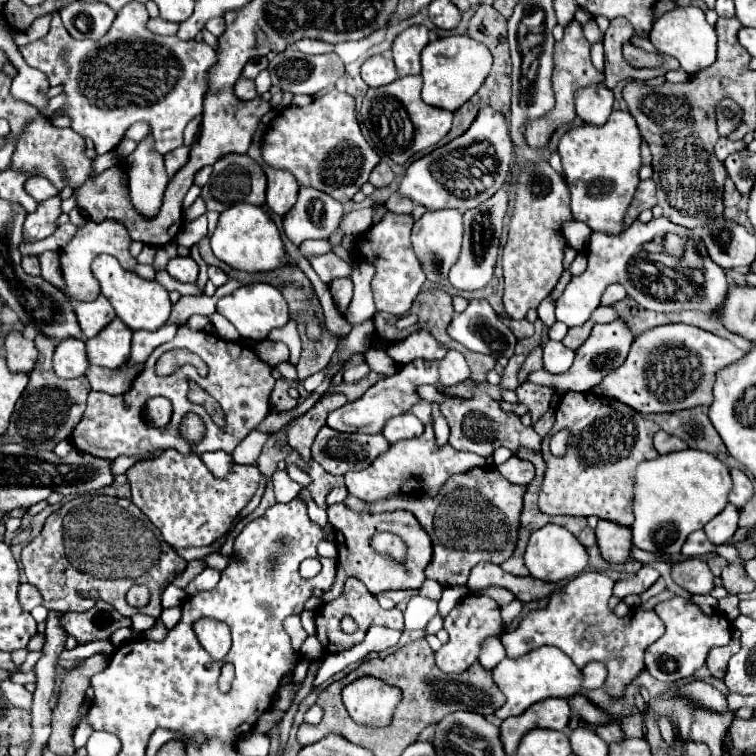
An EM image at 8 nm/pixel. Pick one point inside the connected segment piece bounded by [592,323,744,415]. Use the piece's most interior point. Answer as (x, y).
(673, 367)

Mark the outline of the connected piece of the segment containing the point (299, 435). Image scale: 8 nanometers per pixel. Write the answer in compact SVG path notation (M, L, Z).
M326 393L312 409L308 409L292 423L292 427L288 429L288 441L306 461L310 461L310 445L320 427L326 425L326 417L346 403L348 401L342 393Z

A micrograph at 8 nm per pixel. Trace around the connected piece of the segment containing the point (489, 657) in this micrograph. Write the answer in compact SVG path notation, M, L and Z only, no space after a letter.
M500 639L484 641L482 651L480 651L480 665L484 665L484 669L494 669L494 665L500 663L504 657L506 657L506 653L504 653Z

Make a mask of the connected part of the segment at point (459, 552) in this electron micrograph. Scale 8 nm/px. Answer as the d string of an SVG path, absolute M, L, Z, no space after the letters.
M486 465L450 477L434 499L396 497L380 503L364 503L362 499L348 495L344 505L356 513L384 513L396 509L410 511L432 539L432 561L424 571L426 577L438 581L444 587L454 587L466 585L470 569L474 565L482 561L502 565L514 553L518 543L524 493L524 485L512 485L510 481L500 477L498 469Z

